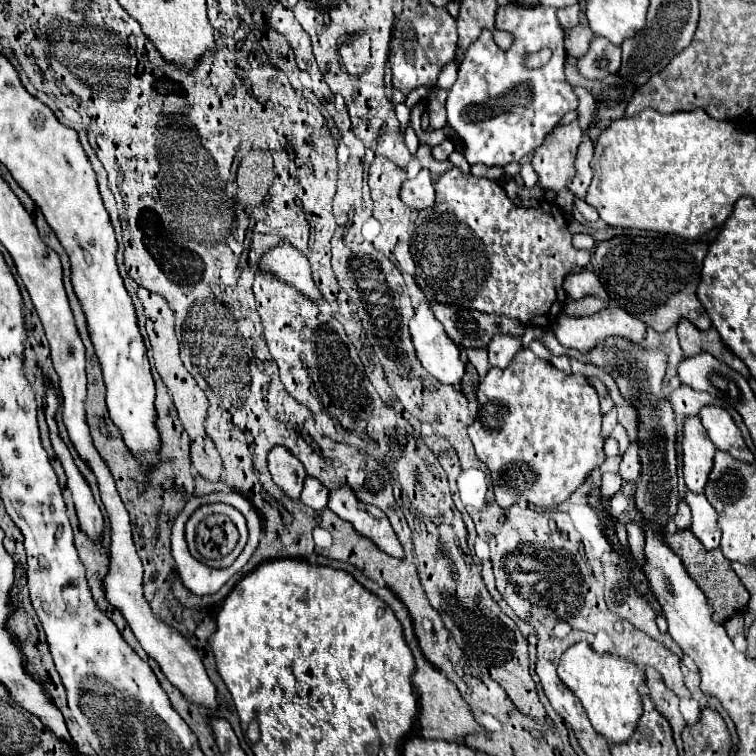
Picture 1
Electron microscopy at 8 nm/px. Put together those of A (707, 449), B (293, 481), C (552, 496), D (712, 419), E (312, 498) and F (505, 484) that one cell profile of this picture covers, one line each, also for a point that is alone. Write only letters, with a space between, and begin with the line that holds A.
A
B
C F
D
E

